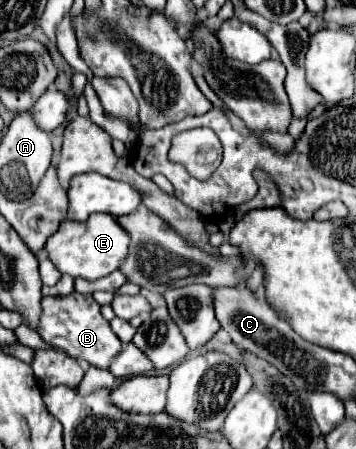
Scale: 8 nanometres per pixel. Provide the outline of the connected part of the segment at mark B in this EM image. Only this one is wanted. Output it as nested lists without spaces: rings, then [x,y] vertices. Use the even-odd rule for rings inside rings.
[[[71,292],[67,296],[45,296],[41,300],[41,318],[37,326],[37,334],[57,350],[63,350],[69,358],[85,360],[95,368],[109,368],[111,360],[123,348],[121,340],[113,334],[109,322],[101,316],[99,304],[93,296]]]

